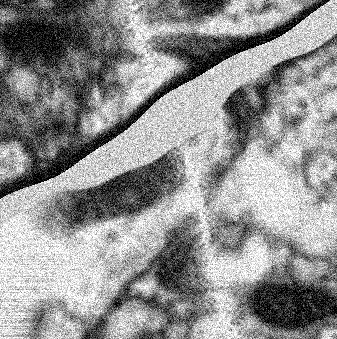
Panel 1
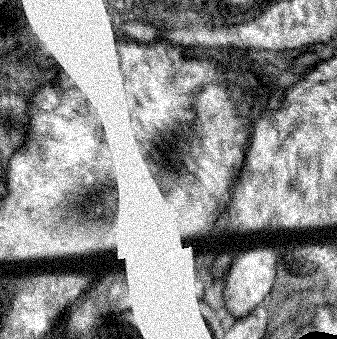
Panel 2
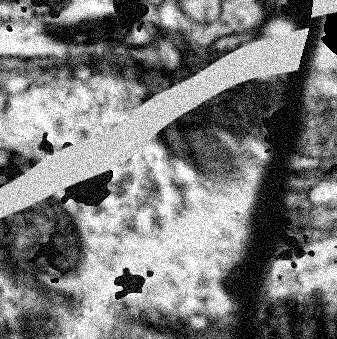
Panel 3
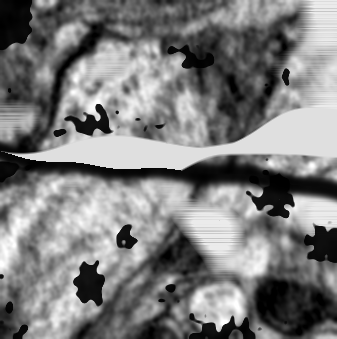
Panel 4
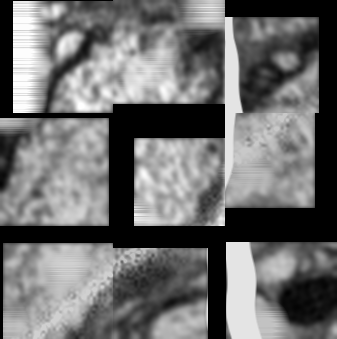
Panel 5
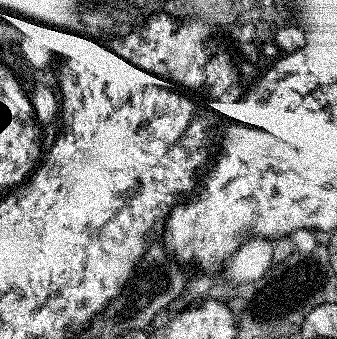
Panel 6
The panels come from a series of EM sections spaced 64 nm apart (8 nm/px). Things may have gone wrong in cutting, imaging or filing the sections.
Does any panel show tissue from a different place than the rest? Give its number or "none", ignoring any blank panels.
3

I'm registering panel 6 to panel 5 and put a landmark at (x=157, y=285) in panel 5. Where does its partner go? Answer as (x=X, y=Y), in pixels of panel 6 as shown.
(x=178, y=285)

